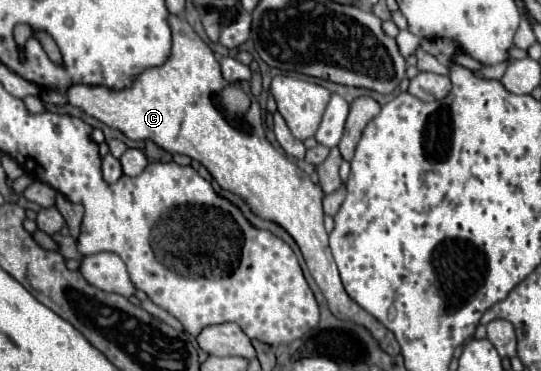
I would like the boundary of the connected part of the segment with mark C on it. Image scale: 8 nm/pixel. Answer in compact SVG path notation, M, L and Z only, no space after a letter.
M169 17L171 25L171 53L167 61L159 67L149 67L135 77L131 87L125 89L109 89L101 85L83 85L73 83L67 87L67 101L87 115L99 119L101 123L123 131L133 141L151 139L159 147L169 153L189 155L201 161L215 181L231 191L241 195L253 213L263 219L271 219L279 223L299 245L305 263L323 291L329 309L339 319L351 319L363 327L367 327L375 339L379 339L381 347L389 355L399 353L399 343L395 335L383 327L373 315L363 311L343 289L339 279L337 265L333 261L327 231L323 227L323 207L321 199L325 193L333 193L341 187L339 179L339 165L343 161L337 147L329 151L329 157L319 165L319 185L315 185L309 175L299 169L295 163L285 159L265 137L261 129L259 109L251 107L251 125L243 121L243 127L233 127L215 107L213 95L221 93L227 87L227 81L221 75L219 61L215 59L209 45L191 29L191 25L177 17Z

